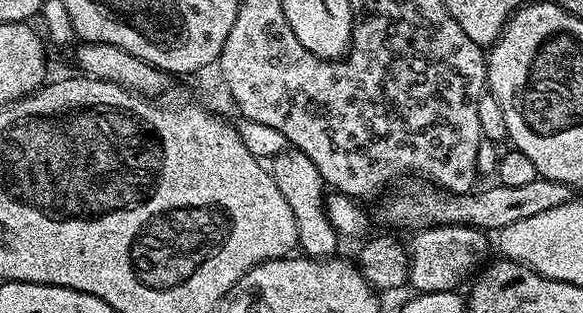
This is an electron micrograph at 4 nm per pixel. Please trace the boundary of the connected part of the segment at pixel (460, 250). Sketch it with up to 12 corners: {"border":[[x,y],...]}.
{"border":[[433,226],[407,242],[410,287],[456,291],[486,261],[488,235]]}

